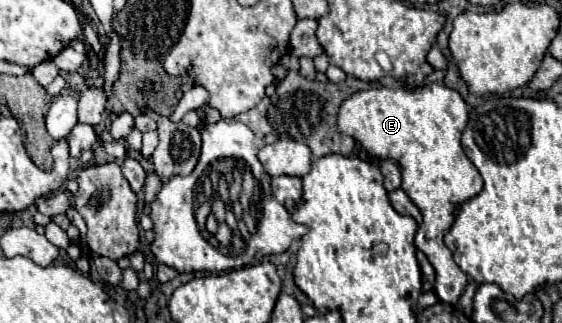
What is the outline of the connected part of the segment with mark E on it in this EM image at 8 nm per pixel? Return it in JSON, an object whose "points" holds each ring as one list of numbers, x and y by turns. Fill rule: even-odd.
{"points":[[430,83,416,91,408,91,402,87,396,87,396,89,380,87,380,89,358,91,342,103,342,109,338,113,338,131,340,133,354,137,368,151,370,157,392,159,398,163,400,173,402,173,402,189,414,201,414,205,422,211,423,222,415,235,414,244,418,250,426,253,428,261,432,263,432,267,436,271,434,289,436,289,438,299,446,301,450,305,458,303,468,279,466,279,466,273,454,263,452,251,444,245,444,235,452,227,460,205,466,203,468,199,472,199,474,195,478,195,484,185,478,169,472,165,472,161,466,157,466,153,462,151,462,145,460,145,460,137,462,137,466,123,468,123,468,105,460,97,460,93,454,89,448,89,444,85,438,85,438,83]]}

